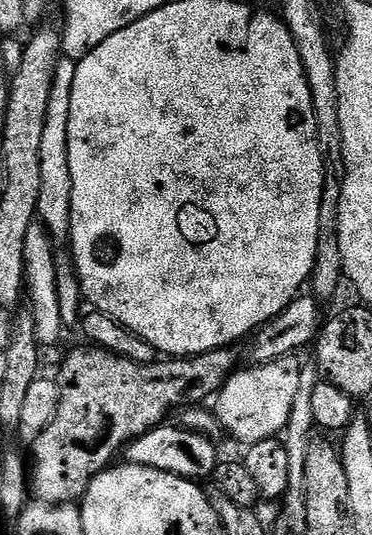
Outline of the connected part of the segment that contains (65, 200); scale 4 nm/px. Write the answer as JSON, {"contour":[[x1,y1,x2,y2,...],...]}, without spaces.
{"contour":[[63,57,57,65,41,142,42,183,37,214,40,221,46,226,51,239,55,241,68,240,71,232,72,175,69,172,68,127,73,80,77,65,78,62,68,57]]}

